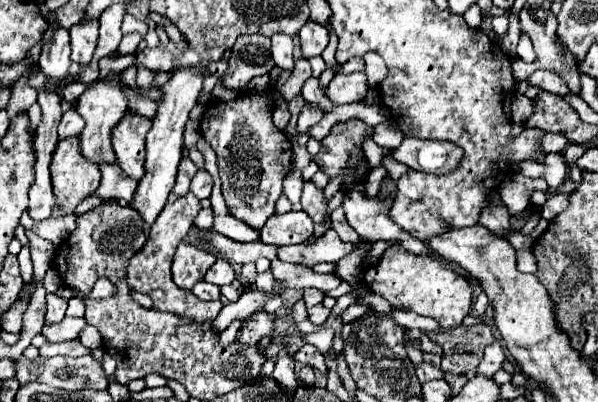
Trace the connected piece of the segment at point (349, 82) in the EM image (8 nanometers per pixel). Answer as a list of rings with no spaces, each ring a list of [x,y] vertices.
[[[339,72],[329,86],[325,88],[325,96],[333,104],[347,104],[347,102],[361,102],[367,94],[367,76],[365,72],[343,74]]]

